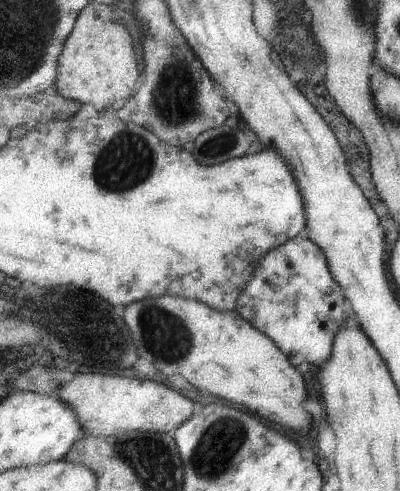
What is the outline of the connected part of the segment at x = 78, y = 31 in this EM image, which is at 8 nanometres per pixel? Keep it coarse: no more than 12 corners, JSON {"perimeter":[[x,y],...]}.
{"perimeter":[[89,3],[55,86],[99,112],[136,93],[129,28]]}

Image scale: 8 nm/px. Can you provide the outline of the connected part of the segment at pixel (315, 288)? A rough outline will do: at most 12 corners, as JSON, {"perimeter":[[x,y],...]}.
{"perimeter":[[310,238],[255,268],[236,311],[321,368],[355,317]]}

